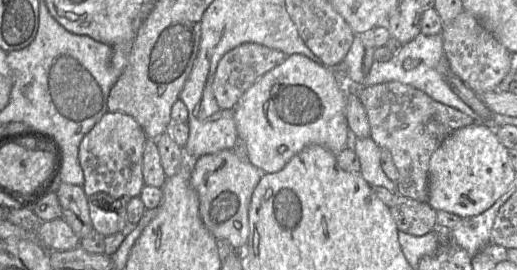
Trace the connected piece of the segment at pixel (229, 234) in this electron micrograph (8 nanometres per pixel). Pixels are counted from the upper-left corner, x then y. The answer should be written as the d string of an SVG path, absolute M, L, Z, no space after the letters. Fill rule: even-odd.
M225 149L213 154L205 154L196 159L190 177L190 184L199 197L200 217L216 239L226 239L234 249L244 249L249 236L249 207L255 188L263 174L270 174L258 169L249 161L240 160L232 149Z

